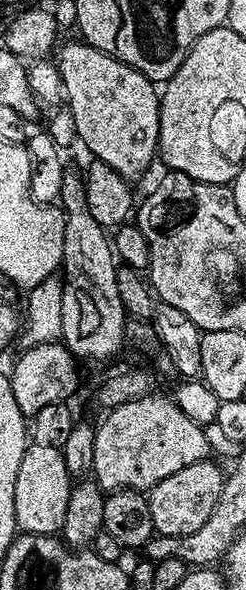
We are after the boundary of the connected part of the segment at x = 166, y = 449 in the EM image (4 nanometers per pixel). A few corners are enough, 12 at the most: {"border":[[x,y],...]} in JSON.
{"border":[[168,394],[112,408],[93,432],[102,491],[148,492],[209,459]]}

